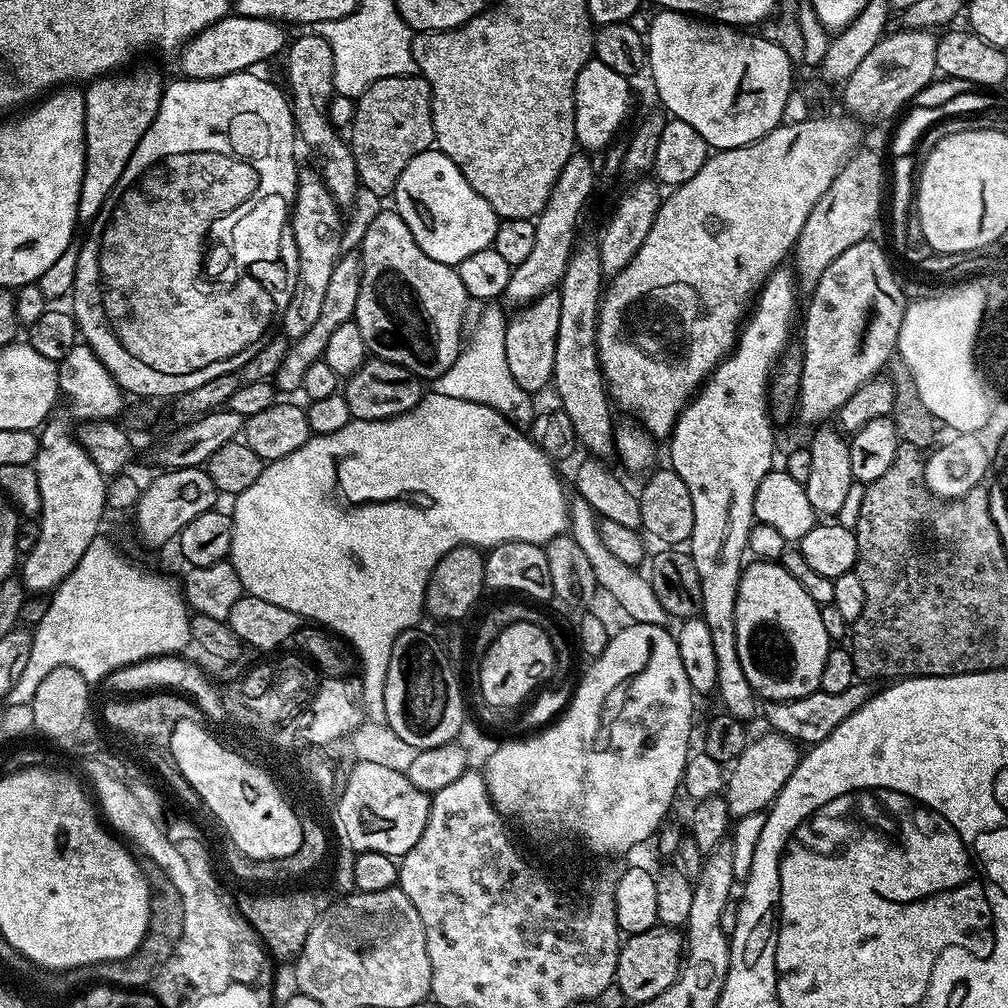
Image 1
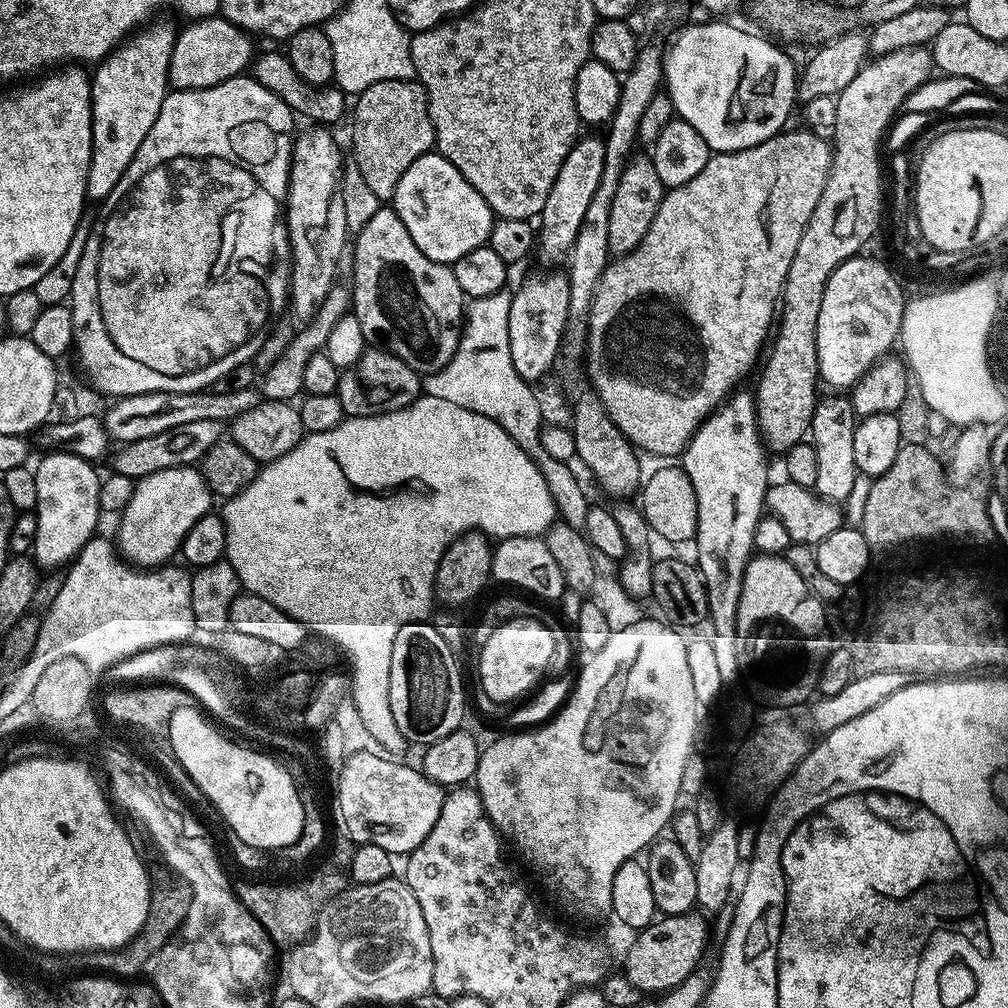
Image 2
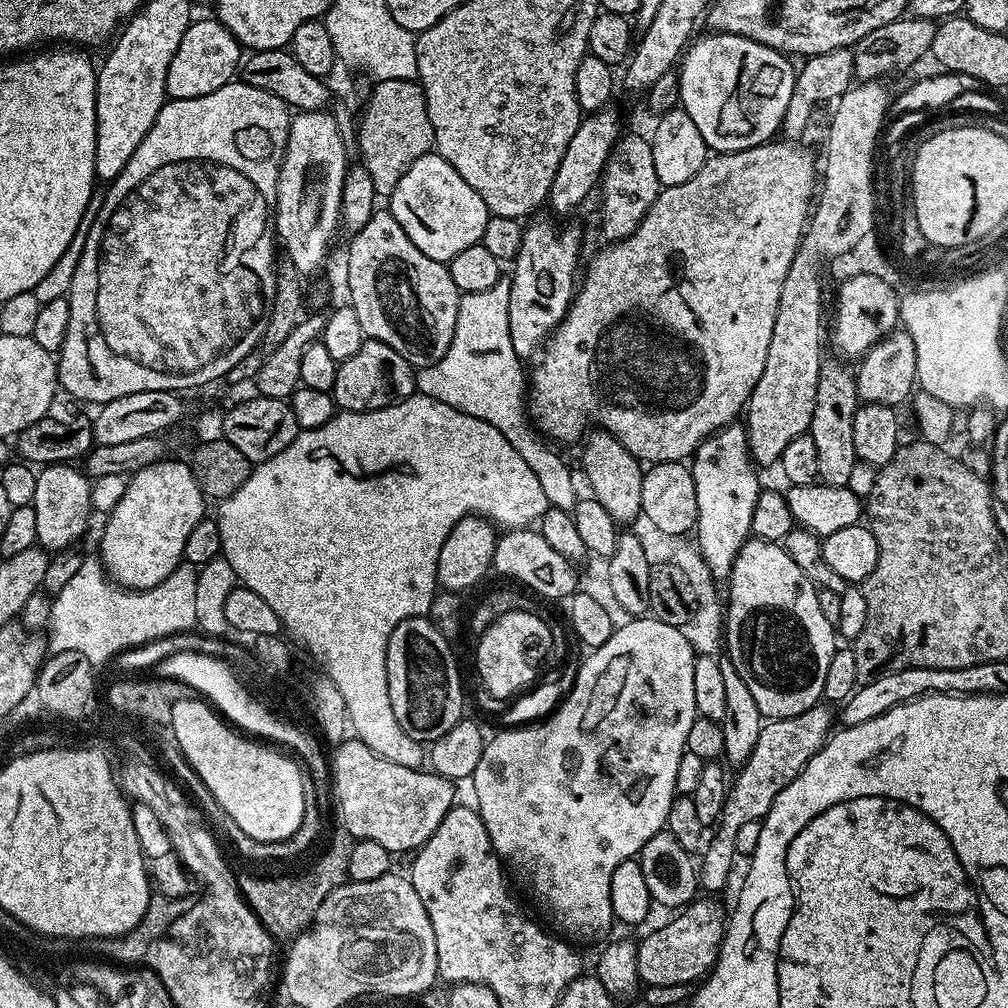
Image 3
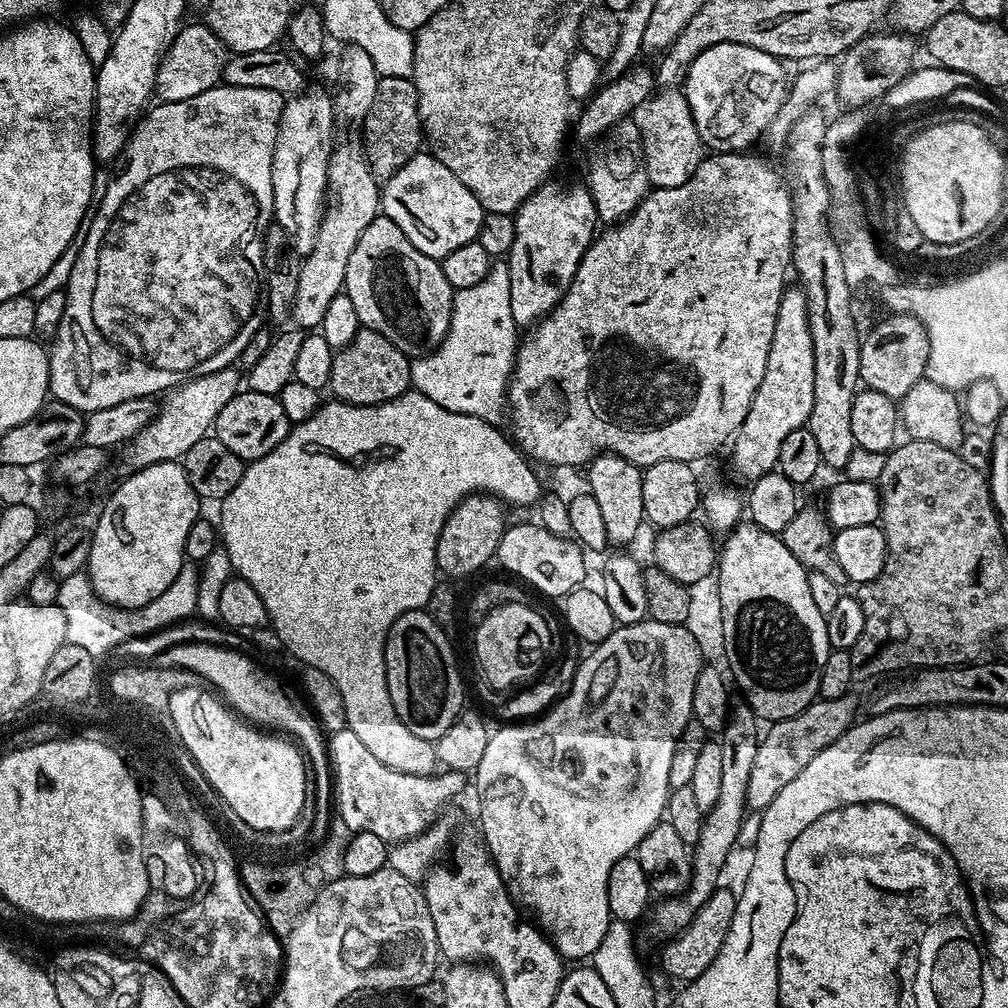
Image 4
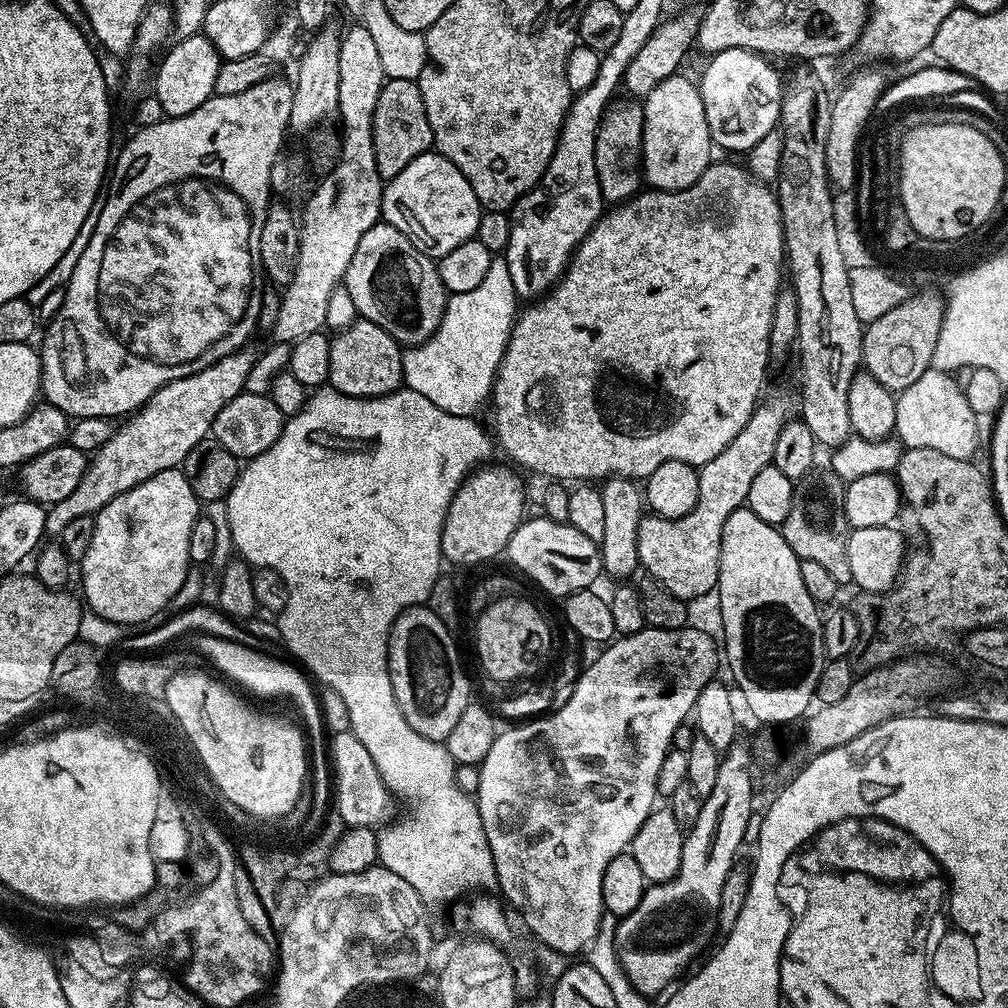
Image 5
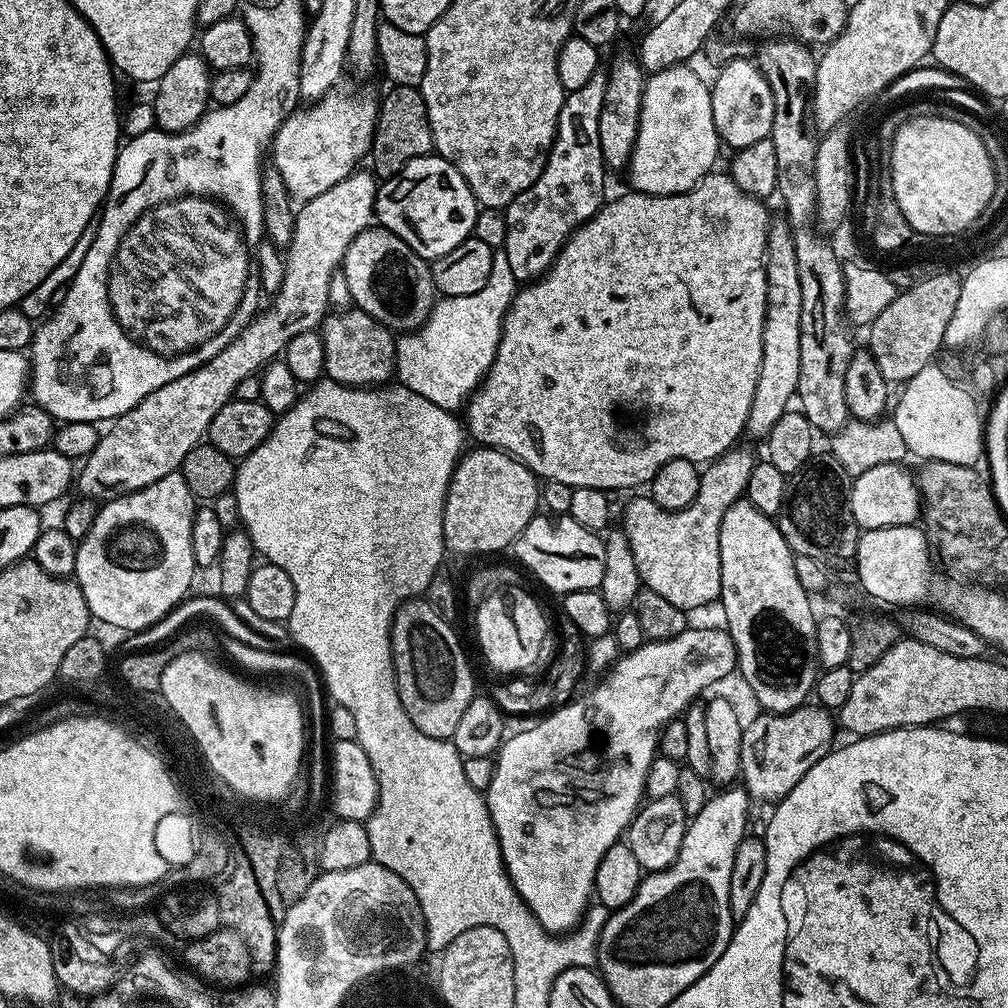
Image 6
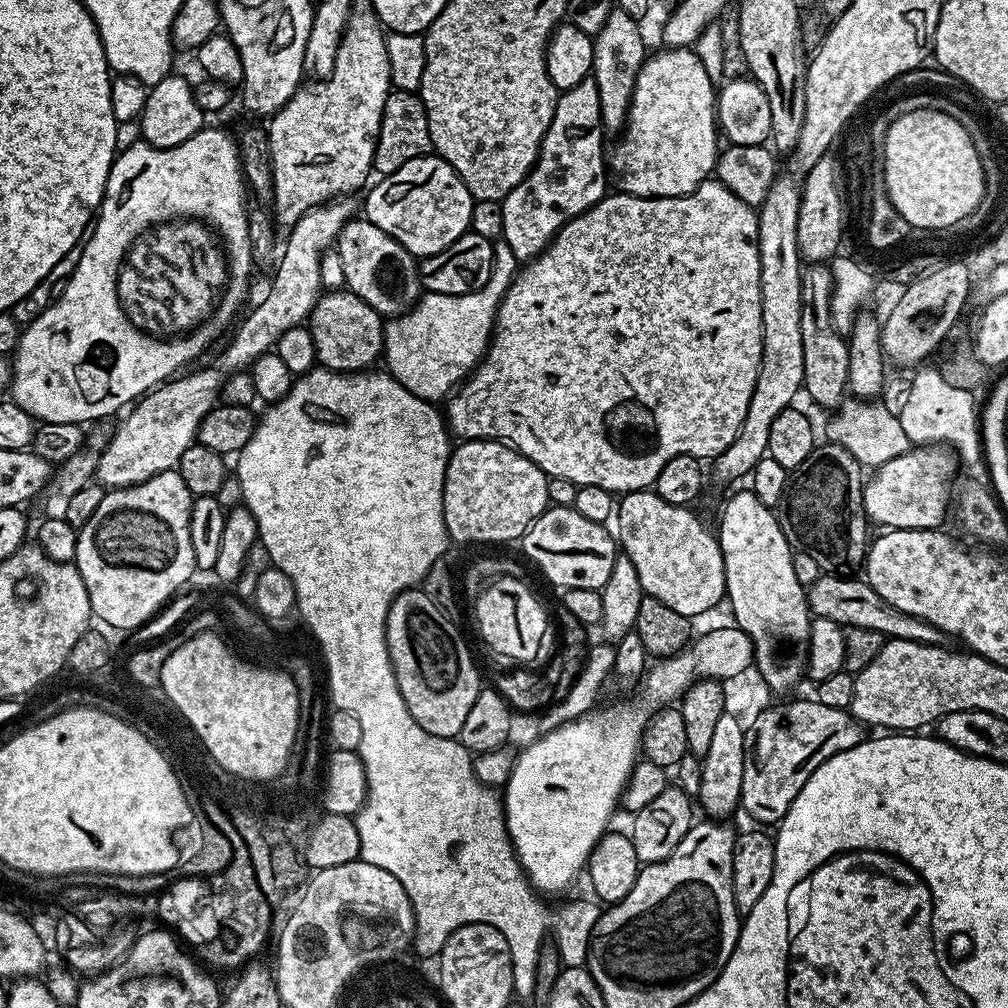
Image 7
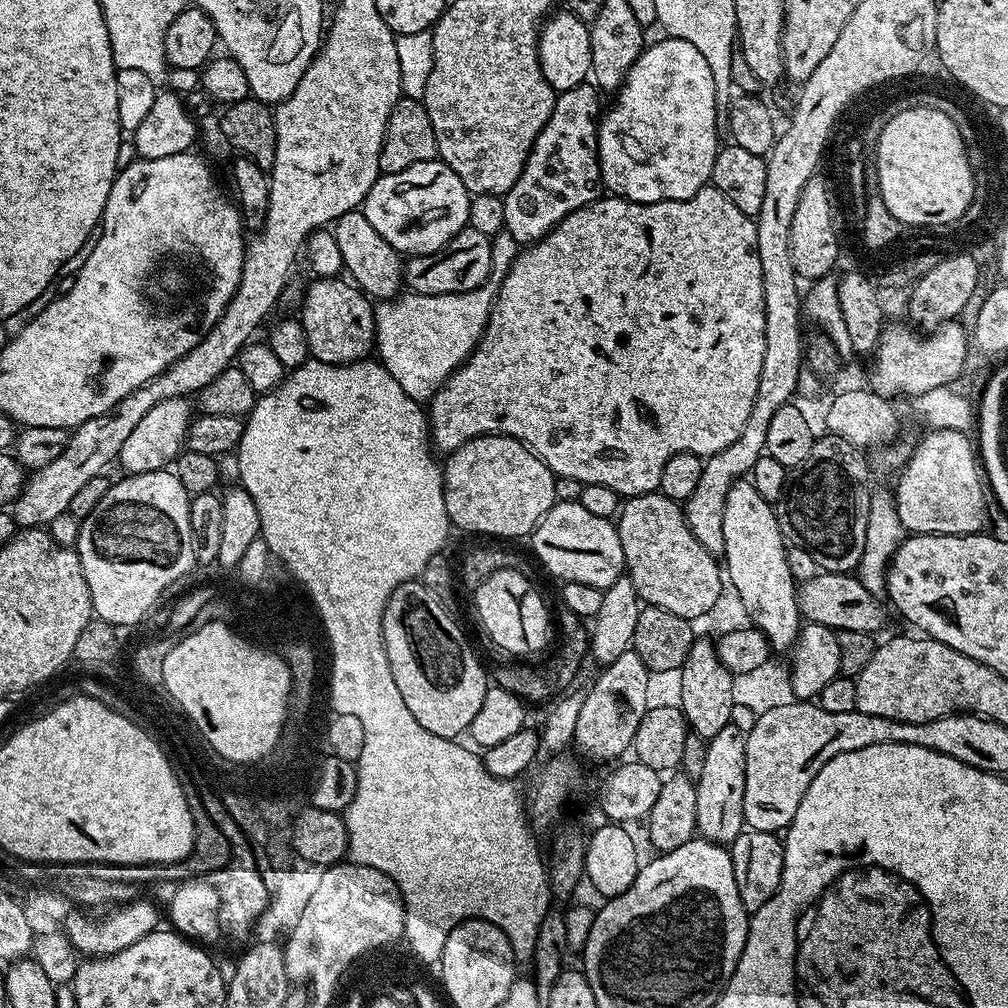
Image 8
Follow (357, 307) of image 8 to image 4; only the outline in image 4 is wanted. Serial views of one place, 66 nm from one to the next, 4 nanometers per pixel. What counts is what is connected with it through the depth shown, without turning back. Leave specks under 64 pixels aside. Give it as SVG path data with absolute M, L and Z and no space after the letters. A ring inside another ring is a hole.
M361 327L354 342L333 355L328 388L335 399L354 406L390 402L412 388L412 366L409 357L398 350L394 342L382 338L382 334L374 330Z

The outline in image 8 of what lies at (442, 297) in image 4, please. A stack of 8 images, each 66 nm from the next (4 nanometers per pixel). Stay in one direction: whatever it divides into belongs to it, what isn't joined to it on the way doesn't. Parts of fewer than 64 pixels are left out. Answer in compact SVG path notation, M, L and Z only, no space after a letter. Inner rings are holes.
M355 210L342 214L334 223L334 231L338 250L342 250L347 275L365 296L379 302L401 295L402 285L405 283L405 261L401 253L392 248L390 242L386 242L386 238L382 238L382 234L374 230L374 226L370 226L363 211Z

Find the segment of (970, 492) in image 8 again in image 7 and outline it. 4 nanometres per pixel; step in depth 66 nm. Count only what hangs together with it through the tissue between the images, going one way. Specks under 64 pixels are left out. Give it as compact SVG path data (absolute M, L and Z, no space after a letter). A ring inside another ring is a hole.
M916 446L902 453L900 457L891 458L867 477L864 485L864 513L873 525L884 524L880 526L888 530L894 528L902 530L939 529L943 525L940 523L948 516L948 508L950 512L948 491L951 490L952 479L956 476L956 466L958 467L956 452L944 446Z

